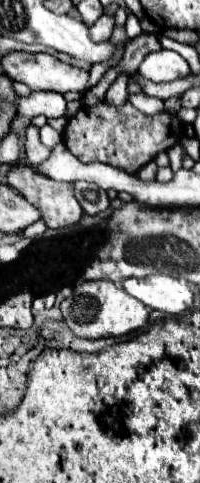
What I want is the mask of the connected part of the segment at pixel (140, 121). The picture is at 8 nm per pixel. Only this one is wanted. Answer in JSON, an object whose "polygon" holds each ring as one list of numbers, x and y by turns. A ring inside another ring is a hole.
{"polygon":[[98,102,96,106,82,106,64,128,64,144,80,162,102,162,136,174,144,164,154,160,158,152,164,152,178,144,182,138,182,122,172,112,164,110,156,116,146,116,130,102,112,106]]}

